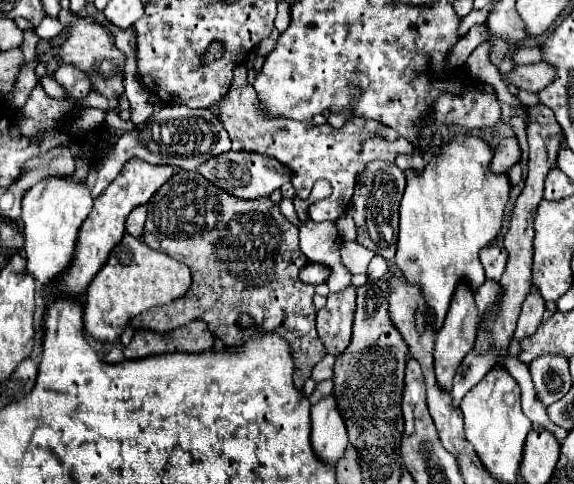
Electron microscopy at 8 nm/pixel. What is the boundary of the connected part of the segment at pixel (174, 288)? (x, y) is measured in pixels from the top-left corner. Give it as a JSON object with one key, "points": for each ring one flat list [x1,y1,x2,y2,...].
{"points":[[125,234,123,240,111,250,107,264,99,270,99,274,93,278,93,282,87,288,87,306,85,306,85,316,83,316,83,324,85,330,101,342,115,342,121,332,125,330,127,322,131,318,135,318,137,314,153,308,153,306,161,306,161,304,169,304,175,298,183,296,183,292,191,286,191,272,185,264,169,258,163,252,157,252,153,248,149,248,145,242,135,240,131,234]]}

